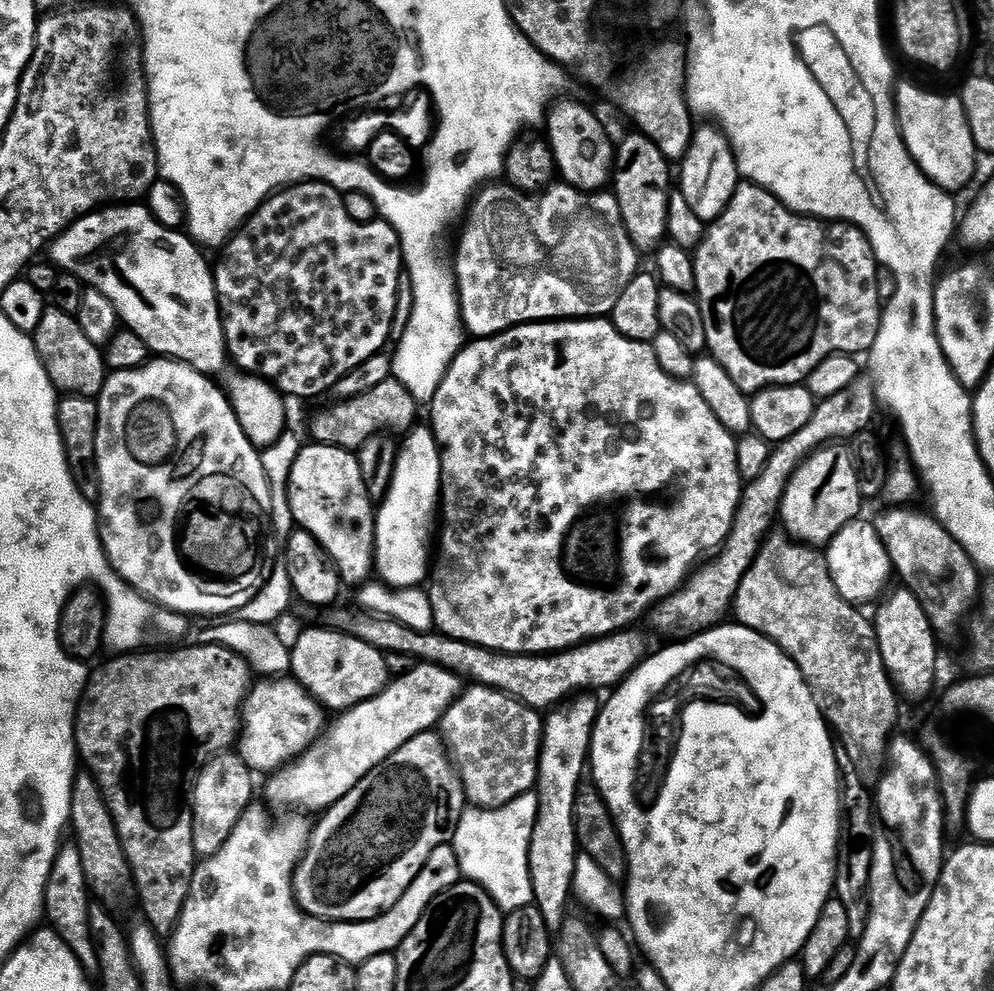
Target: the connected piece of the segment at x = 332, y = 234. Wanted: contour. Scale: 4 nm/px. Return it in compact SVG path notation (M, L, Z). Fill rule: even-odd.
M306 180L302 184L294 184L286 188L280 189L274 195L269 196L239 228L236 229L234 235L227 241L226 247L223 249L224 257L220 260L220 265L217 263L214 268L216 278L216 291L221 299L220 310L224 318L224 340L228 343L228 355L233 365L237 364L237 369L243 370L245 373L259 376L260 379L268 381L279 390L285 397L289 396L321 396L323 397L333 384L342 379L343 376L350 374L356 367L362 366L372 356L383 353L385 351L384 343L392 336L392 323L396 320L396 307L400 304L400 280L402 284L402 269L404 260L401 256L400 236L395 228L383 218L377 218L370 222L354 222L354 218L350 218L350 214L344 205L344 197L340 191L334 186L324 184L321 180Z

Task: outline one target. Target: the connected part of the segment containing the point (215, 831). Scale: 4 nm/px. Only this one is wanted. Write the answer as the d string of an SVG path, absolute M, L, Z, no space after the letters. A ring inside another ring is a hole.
M232 750L219 752L218 755L212 757L212 761L201 770L200 776L196 780L196 788L192 791L192 833L194 834L194 850L196 851L197 857L212 857L225 845L231 831L234 830L234 826L236 826L238 820L242 818L243 812L254 803L254 796L252 796L252 779L254 779L254 773L252 769L248 767L248 763Z

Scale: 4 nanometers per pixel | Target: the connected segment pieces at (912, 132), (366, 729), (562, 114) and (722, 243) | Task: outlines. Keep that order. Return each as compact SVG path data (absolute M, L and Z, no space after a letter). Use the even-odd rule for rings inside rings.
M904 84L901 88L899 85L894 95L900 133L916 165L939 188L949 193L956 194L959 188L966 187L976 176L978 149L959 95L943 96L940 92L927 92L916 84Z
M420 662L412 667L416 668L410 669L405 676L400 676L397 680L395 677L388 687L383 688L374 699L362 702L348 709L347 712L339 713L335 717L336 725L333 728L331 725L303 756L271 773L267 777L267 803L272 806L281 804L284 810L303 810L308 814L320 812L323 808L338 803L343 796L351 797L354 786L367 780L371 773L386 763L390 754L394 754L424 732L433 731L444 719L446 709L459 697L462 691L462 680L455 672L446 670L437 664Z
M561 99L551 105L546 117L548 128L547 143L552 149L554 167L559 179L570 185L573 190L580 188L589 194L595 194L613 179L616 162L614 140L608 137L606 124L599 120L597 113L576 100Z
M742 182L736 187L732 201L717 220L707 225L704 239L694 252L696 266L696 286L700 302L700 313L704 319L706 348L709 353L734 378L734 382L746 394L761 392L764 388L773 388L776 384L804 384L808 375L828 356L837 354L864 354L871 348L878 334L880 314L882 311L882 296L880 300L880 284L876 281L878 265L872 252L872 245L858 228L843 222L825 222L819 218L801 216L792 211L774 194L751 182Z

